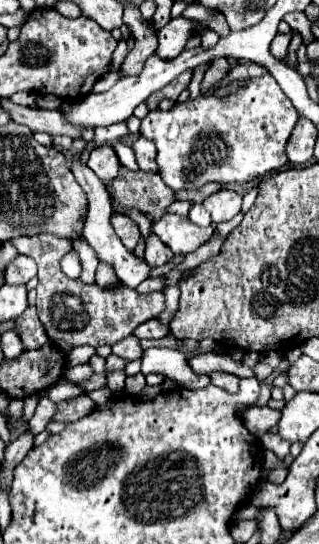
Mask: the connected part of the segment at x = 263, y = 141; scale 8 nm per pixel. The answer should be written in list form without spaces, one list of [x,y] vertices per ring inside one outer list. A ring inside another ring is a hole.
[[[270,74],[252,78],[240,90],[216,96],[200,92],[198,98],[176,102],[170,110],[150,110],[140,134],[158,148],[162,180],[172,190],[200,188],[212,180],[252,182],[286,166],[286,144],[296,126],[298,112]]]

